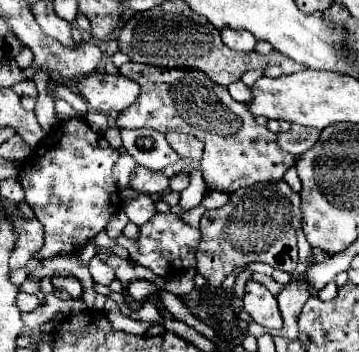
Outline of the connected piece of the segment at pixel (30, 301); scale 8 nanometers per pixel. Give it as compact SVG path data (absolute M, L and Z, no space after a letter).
M20 293L20 295L18 295L18 307L20 307L22 313L34 311L38 305L40 305L40 301L38 301L36 295L28 295L28 293Z

